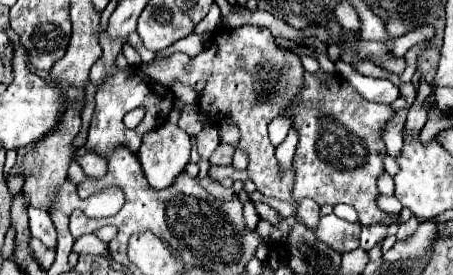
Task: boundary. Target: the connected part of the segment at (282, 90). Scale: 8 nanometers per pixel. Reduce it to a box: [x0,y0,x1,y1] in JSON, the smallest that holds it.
[139,25,319,227]

